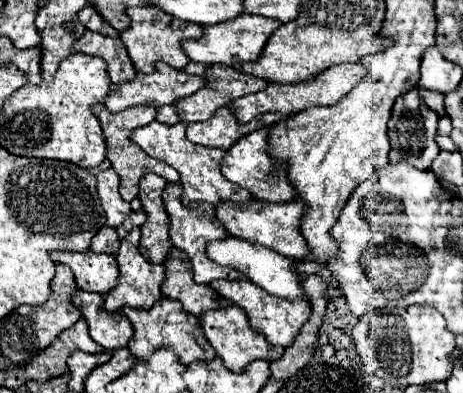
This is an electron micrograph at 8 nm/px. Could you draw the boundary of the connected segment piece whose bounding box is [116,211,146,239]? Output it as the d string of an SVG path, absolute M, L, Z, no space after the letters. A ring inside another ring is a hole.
M134 211L134 213L132 213L132 215L130 215L130 217L116 229L118 235L120 235L120 239L126 237L128 231L130 231L132 227L140 227L144 221L146 221L146 213L144 213L144 211Z

